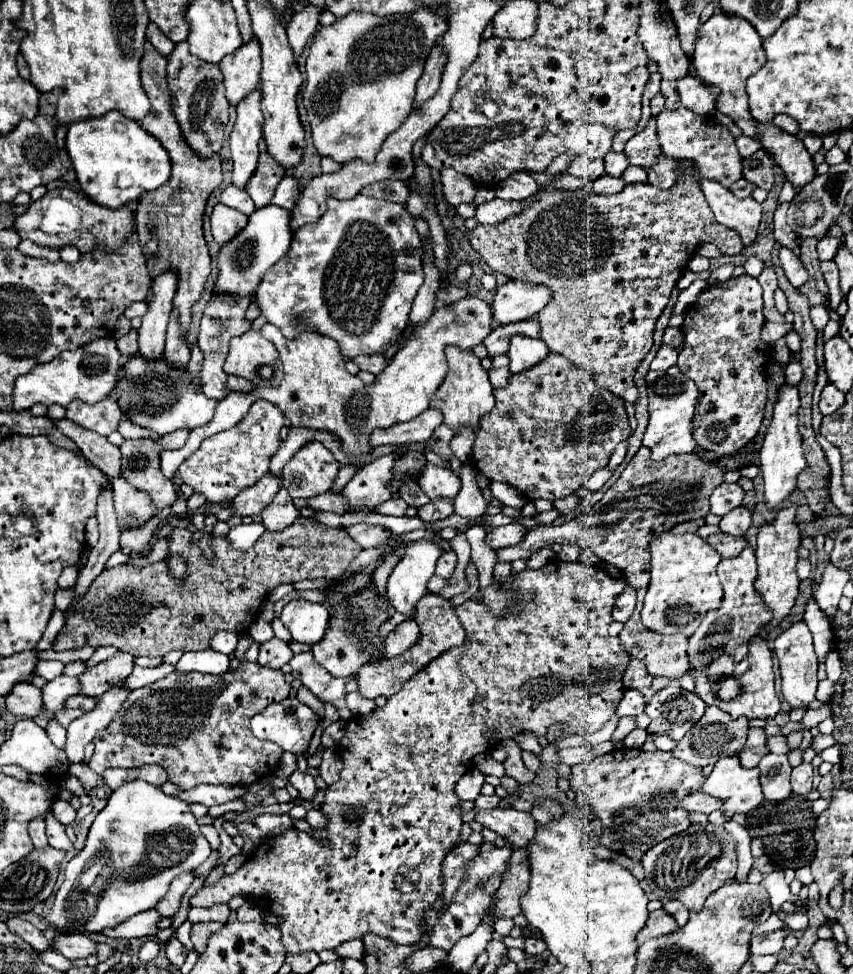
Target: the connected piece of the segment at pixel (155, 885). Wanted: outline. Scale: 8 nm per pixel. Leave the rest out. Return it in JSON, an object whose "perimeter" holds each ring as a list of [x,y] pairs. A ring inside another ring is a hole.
{"perimeter":[[[134,780],[112,792],[108,806],[96,816],[88,832],[86,846],[66,864],[64,882],[56,892],[46,922],[58,932],[104,932],[138,912],[154,908],[170,888],[170,882],[178,874],[194,872],[210,856],[210,852],[210,844],[202,836],[200,826],[184,800],[166,796],[160,788]]]}

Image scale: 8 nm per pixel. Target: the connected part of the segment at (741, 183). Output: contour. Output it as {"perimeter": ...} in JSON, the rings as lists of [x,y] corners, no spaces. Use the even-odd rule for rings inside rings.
{"perimeter":[[[740,178],[738,182],[734,182],[734,186],[730,186],[730,190],[738,196],[738,198],[748,198],[750,194],[752,194],[752,190],[754,190],[756,186],[752,184],[752,182],[748,182],[748,180],[744,180],[744,178]]]}

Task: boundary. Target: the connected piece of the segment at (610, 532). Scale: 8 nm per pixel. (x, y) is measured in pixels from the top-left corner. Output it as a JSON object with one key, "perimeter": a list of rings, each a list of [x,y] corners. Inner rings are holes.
{"perimeter":[[[690,452],[690,454],[678,454],[678,456],[668,456],[662,462],[654,462],[654,460],[632,460],[626,470],[622,472],[622,476],[616,480],[616,484],[604,494],[604,498],[592,506],[592,510],[576,516],[574,520],[562,524],[562,526],[540,526],[534,530],[528,530],[526,538],[518,544],[518,546],[510,546],[510,548],[502,548],[498,550],[498,558],[506,560],[506,562],[514,562],[518,558],[530,558],[536,550],[542,548],[550,548],[554,542],[558,544],[576,544],[580,548],[588,548],[592,550],[596,556],[600,556],[604,562],[614,564],[616,568],[620,568],[626,576],[626,580],[630,582],[630,586],[636,592],[644,592],[648,588],[650,582],[650,550],[648,544],[650,540],[658,538],[662,532],[674,528],[676,524],[688,522],[688,520],[696,520],[696,518],[704,518],[710,512],[710,494],[714,492],[716,486],[720,486],[724,482],[724,470],[702,460],[698,454]]]}

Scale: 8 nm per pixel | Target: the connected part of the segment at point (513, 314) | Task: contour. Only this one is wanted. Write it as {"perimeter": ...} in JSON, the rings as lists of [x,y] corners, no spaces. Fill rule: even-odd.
{"perimeter":[[[508,280],[496,290],[492,314],[496,324],[512,324],[528,320],[542,310],[552,298],[552,290],[542,284]]]}

